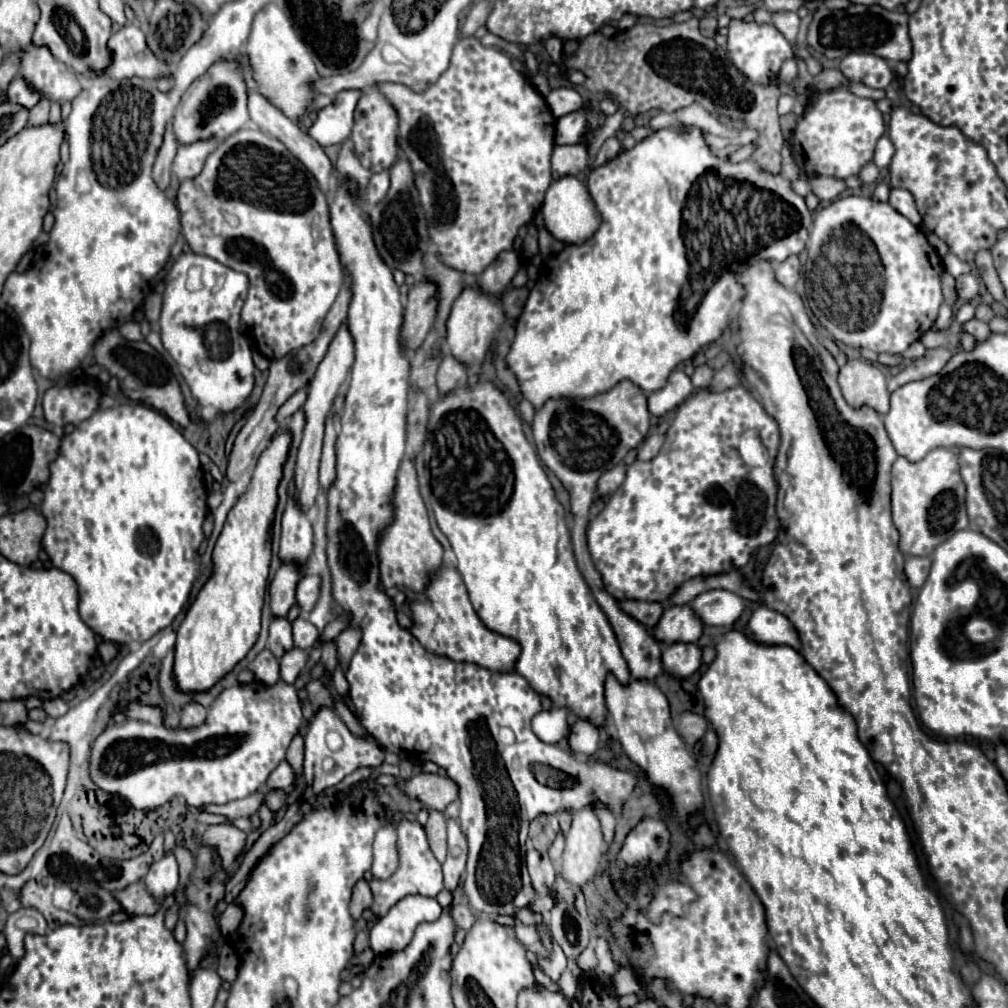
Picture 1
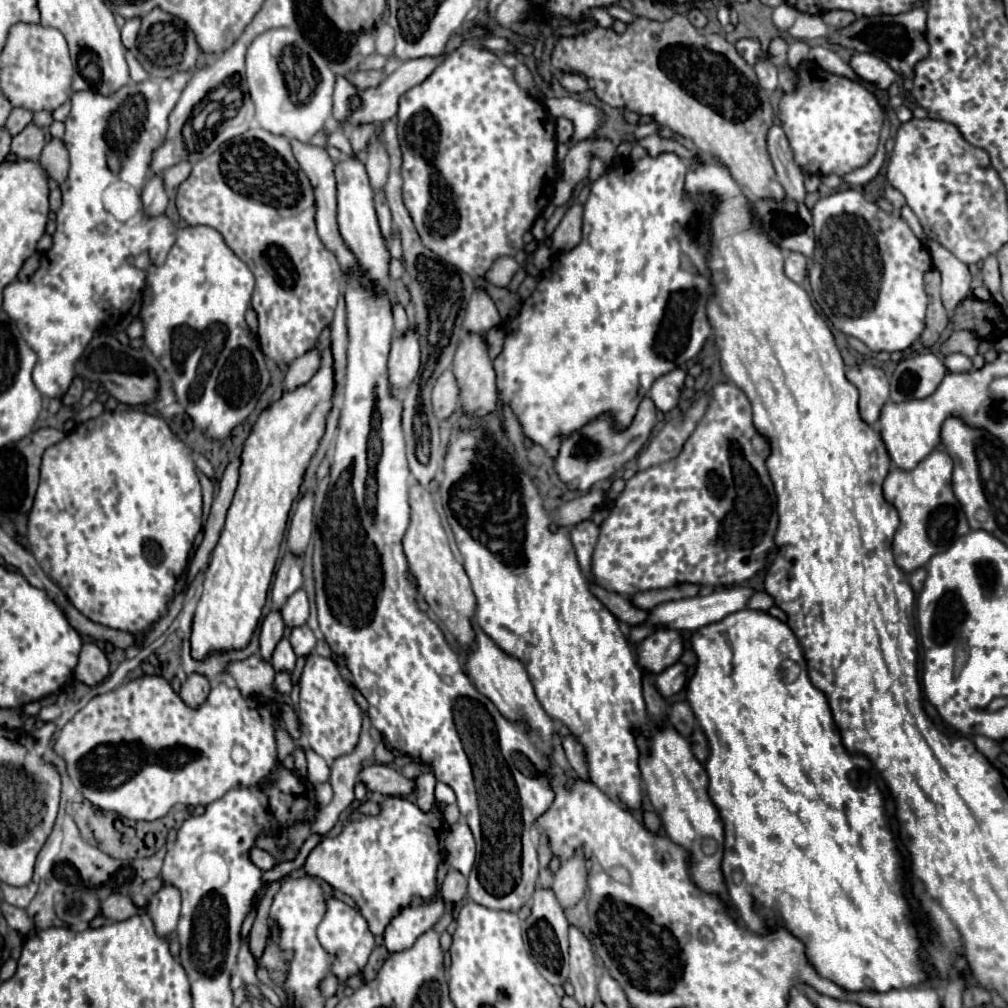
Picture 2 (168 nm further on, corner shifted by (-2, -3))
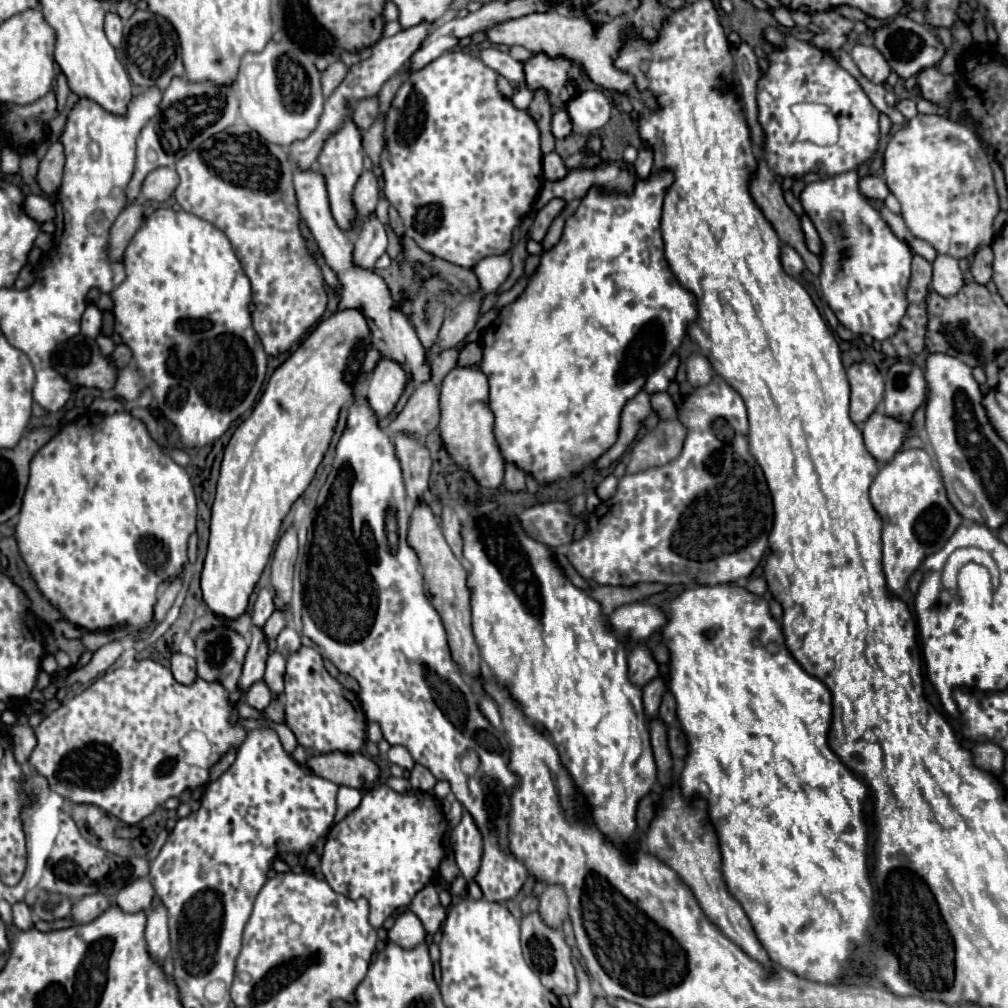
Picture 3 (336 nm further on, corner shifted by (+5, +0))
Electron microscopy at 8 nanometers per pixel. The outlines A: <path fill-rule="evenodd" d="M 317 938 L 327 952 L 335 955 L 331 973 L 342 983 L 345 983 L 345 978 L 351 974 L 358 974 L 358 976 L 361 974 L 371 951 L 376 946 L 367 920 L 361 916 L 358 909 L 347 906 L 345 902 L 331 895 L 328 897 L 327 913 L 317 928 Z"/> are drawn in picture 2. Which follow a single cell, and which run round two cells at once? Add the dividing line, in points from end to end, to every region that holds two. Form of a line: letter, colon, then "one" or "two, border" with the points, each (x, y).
A: one

